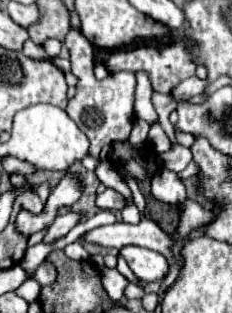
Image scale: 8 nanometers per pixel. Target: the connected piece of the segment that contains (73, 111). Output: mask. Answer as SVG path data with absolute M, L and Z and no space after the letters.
M70 29L64 41L68 53L70 53L70 69L72 75L78 77L76 83L76 95L68 101L66 113L68 117L88 135L90 139L90 155L98 157L100 149L104 145L110 145L114 141L126 141L132 131L132 119L134 119L134 89L136 89L136 77L130 71L122 73L110 73L106 79L98 81L94 77L94 47L90 41L80 35L76 29Z

